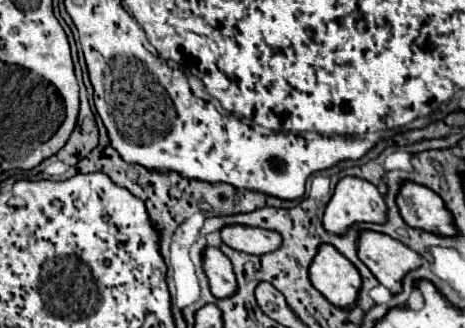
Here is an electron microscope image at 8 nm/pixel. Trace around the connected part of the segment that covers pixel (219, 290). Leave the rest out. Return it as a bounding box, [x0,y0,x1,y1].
[203,247,237,299]

